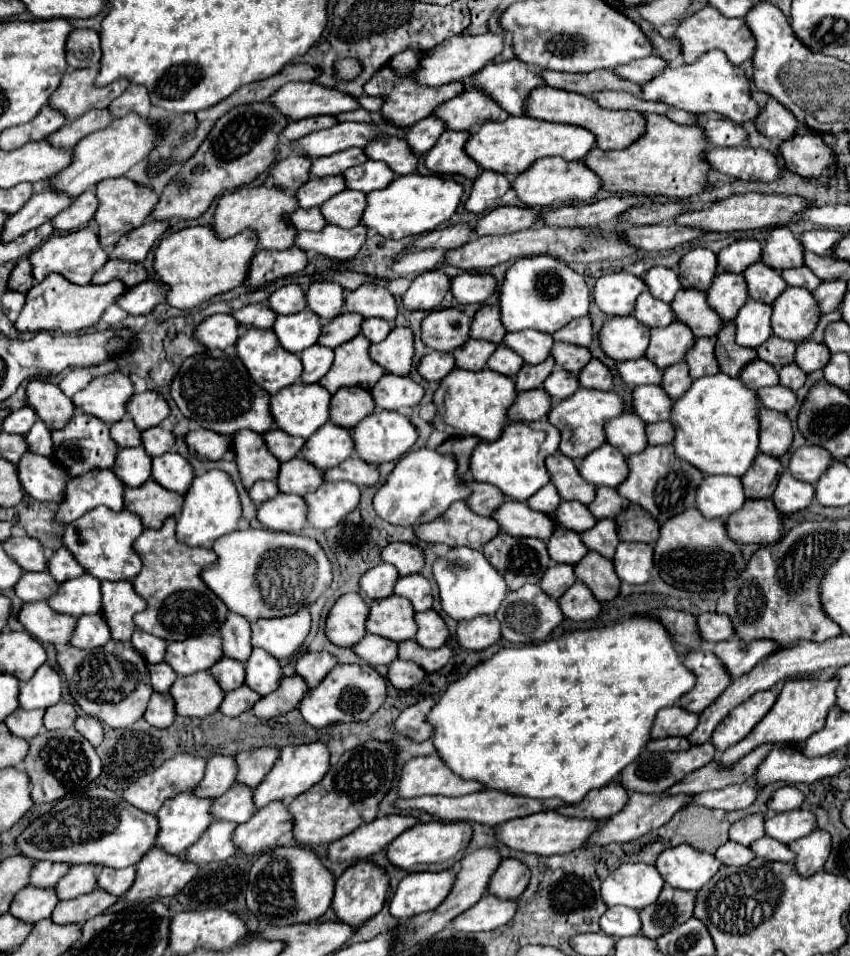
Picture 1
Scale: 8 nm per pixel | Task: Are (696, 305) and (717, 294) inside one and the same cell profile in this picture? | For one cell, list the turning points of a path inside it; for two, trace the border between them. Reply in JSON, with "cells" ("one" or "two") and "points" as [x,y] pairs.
{"cells":"two","points":[[706,292],[708,305],[722,318],[722,321],[725,322]]}

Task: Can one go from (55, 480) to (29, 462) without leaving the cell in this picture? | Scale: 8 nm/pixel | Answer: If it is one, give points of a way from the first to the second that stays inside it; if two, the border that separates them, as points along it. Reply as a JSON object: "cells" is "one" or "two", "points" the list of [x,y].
{"cells":"one","points":[[56,476]]}

